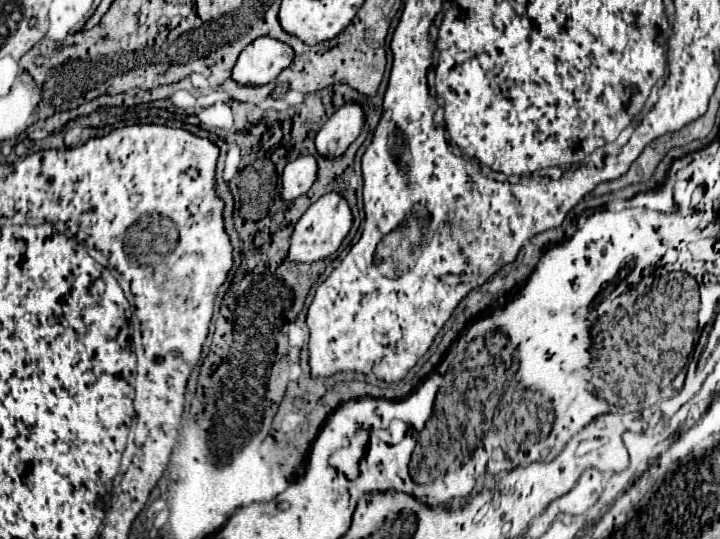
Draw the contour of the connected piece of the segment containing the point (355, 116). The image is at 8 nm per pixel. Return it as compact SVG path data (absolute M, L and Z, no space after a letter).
M345 103L337 109L315 137L315 149L325 159L335 159L357 139L363 129L363 111L357 103Z

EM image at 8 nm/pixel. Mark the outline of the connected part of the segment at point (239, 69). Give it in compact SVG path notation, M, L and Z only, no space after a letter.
M259 37L241 51L231 79L241 87L263 87L277 79L291 61L293 51L289 45L271 37Z

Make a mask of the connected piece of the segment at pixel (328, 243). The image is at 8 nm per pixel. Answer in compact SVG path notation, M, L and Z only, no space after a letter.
M337 193L323 195L297 221L293 235L291 235L287 259L291 263L315 263L315 261L321 261L321 259L333 255L339 249L339 245L343 243L343 239L347 237L351 225L353 225L353 217L351 217L351 209L349 209L347 201Z

